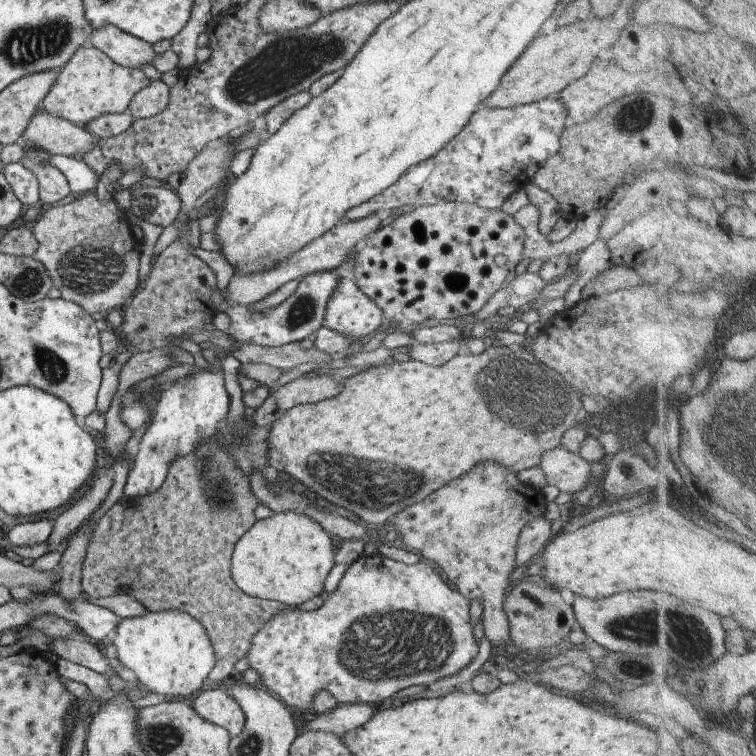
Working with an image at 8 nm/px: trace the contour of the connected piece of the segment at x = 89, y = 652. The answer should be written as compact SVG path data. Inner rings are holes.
M80 631L71 638L53 639L51 648L59 659L80 664L102 675L111 675L118 668L115 657L107 658Z

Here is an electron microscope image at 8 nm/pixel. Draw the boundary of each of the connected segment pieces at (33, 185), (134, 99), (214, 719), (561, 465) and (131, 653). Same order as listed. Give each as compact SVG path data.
M7 163L1 174L23 207L39 204L38 182L30 170L19 163Z
M161 79L150 80L147 86L133 94L126 110L133 119L148 119L161 112L168 100L168 86Z
M208 689L197 695L192 709L203 719L224 728L230 737L242 732L245 719L236 700L221 689Z
M559 446L541 453L538 467L545 475L546 484L555 486L559 492L573 492L574 494L589 482L589 464L578 454L569 452L566 448Z
M181 609L143 611L142 615L119 619L108 641L115 648L118 662L149 693L173 698L191 697L214 667L214 650L208 632L205 632L201 623Z

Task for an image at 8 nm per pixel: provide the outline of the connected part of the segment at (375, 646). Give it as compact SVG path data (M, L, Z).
M361 555L347 565L335 590L329 593L319 608L312 611L302 611L293 607L283 607L278 613L270 616L251 636L248 649L245 653L248 668L253 668L259 674L260 684L269 694L276 696L289 711L311 714L311 706L314 696L321 691L328 692L339 705L345 703L372 704L379 700L385 700L388 696L405 690L409 686L427 686L429 683L456 672L472 660L477 652L477 646L473 641L472 626L469 623L469 600L463 598L454 586L446 582L433 565L419 560L414 565L406 565L393 561L381 555Z

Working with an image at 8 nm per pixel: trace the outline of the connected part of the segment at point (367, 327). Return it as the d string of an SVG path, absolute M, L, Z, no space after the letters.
M345 272L345 276L340 276L336 280L338 285L328 298L322 326L354 341L363 338L369 331L377 329L380 324L383 324L383 318L381 309L357 288L347 274L349 272Z

